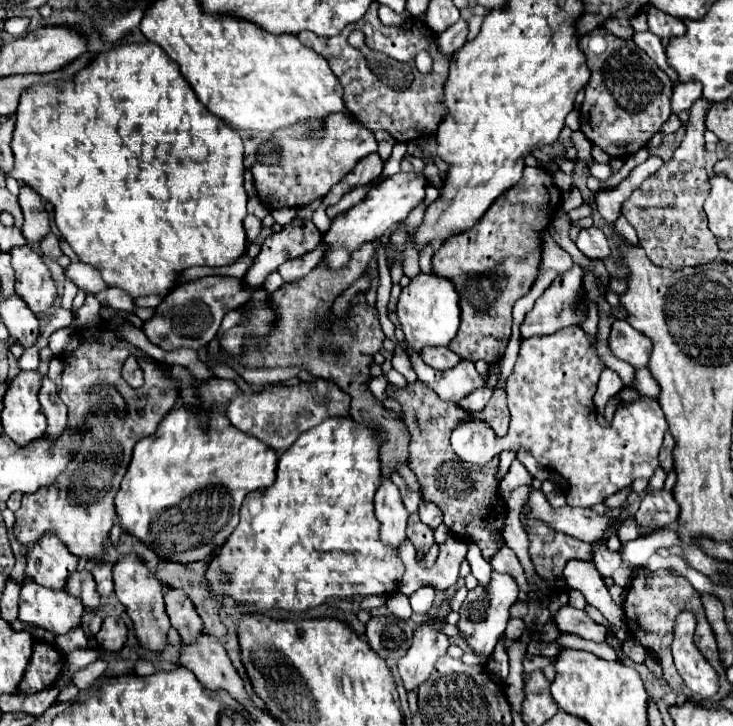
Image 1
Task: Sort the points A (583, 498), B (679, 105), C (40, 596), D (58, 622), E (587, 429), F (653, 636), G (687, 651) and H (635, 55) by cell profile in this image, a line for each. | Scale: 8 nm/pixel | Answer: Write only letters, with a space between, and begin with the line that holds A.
A E
B
C D
F
G
H

